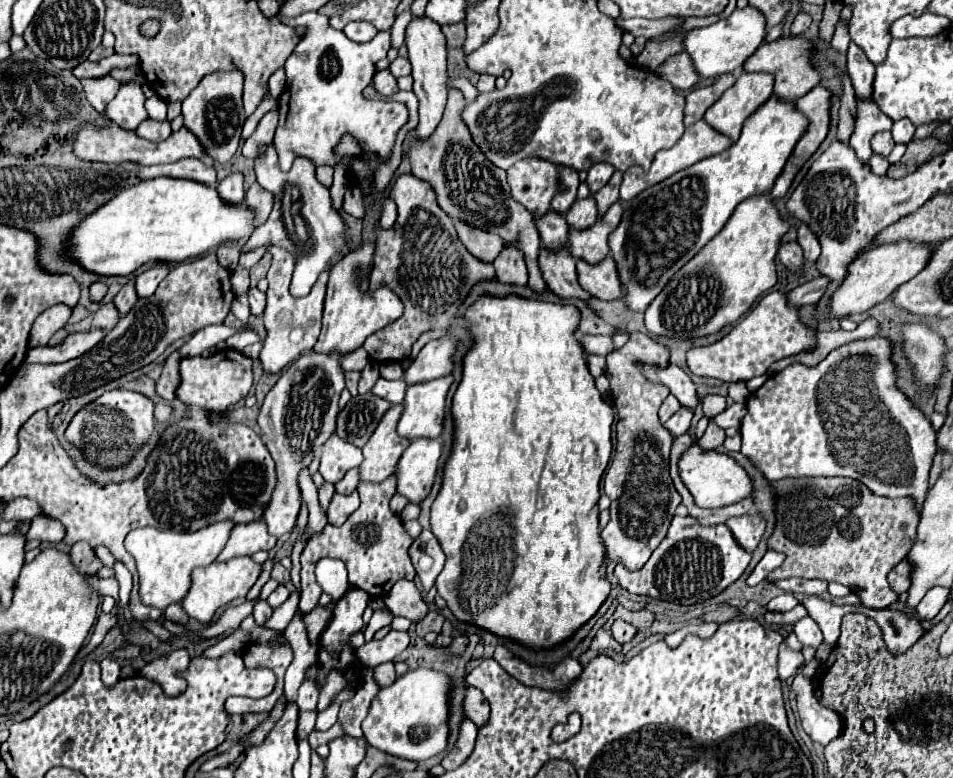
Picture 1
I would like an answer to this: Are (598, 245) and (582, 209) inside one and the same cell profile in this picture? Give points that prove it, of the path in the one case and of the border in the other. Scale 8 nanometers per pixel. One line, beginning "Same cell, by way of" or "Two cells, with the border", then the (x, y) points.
Two cells, with the border (569, 229), (580, 231), (588, 230), (591, 226), (594, 226), (596, 224), (596, 221)

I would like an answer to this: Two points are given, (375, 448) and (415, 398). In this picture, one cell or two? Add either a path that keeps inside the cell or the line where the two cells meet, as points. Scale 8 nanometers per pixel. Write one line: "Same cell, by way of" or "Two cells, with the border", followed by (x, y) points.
Two cells, with the border (404, 403), (404, 410), (402, 411), (402, 416), (400, 417), (397, 426), (397, 432), (402, 437), (408, 438), (411, 441)

